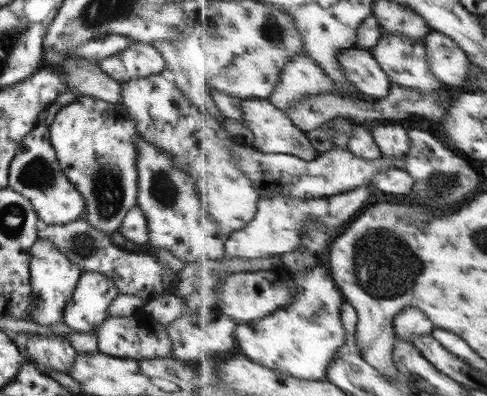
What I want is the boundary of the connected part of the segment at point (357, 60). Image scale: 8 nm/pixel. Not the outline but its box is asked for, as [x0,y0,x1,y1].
[339,48,391,98]

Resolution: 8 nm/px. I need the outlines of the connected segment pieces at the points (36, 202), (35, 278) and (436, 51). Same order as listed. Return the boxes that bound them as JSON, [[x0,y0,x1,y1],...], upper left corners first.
[[8,124,85,225],[28,237,83,326],[425,30,471,89]]

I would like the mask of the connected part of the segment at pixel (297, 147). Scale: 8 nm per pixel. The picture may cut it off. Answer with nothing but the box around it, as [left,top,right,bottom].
[243,99,322,162]

